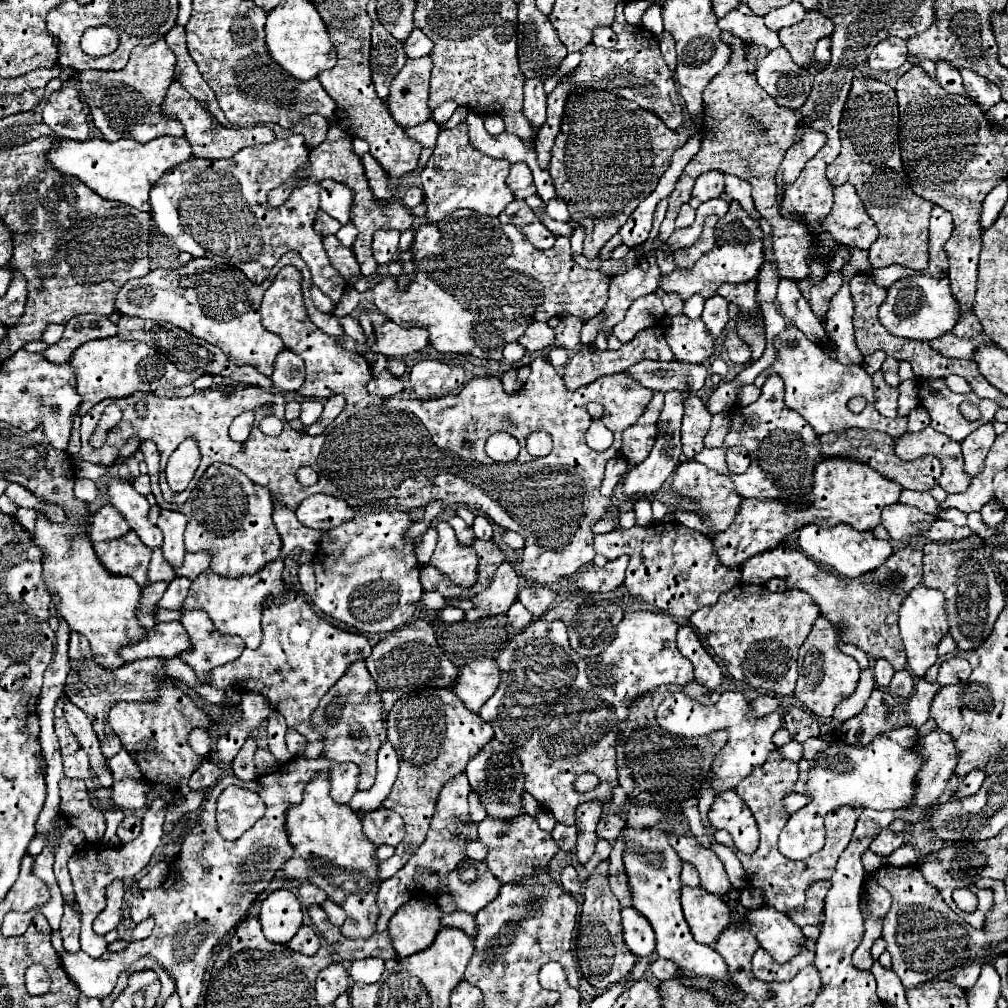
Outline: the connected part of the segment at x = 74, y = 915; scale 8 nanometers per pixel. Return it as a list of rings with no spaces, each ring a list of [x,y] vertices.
[[[65,906],[65,914],[61,920],[59,932],[63,934],[65,950],[67,952],[79,952],[79,912],[71,906]]]

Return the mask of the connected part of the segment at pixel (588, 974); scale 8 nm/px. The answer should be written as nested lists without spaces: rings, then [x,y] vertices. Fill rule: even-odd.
[[[601,862],[597,870],[593,870],[591,880],[585,882],[585,902],[575,942],[581,974],[597,990],[607,990],[611,984],[625,980],[635,964],[635,954],[631,954],[623,942],[619,900],[615,900],[615,896],[611,896],[611,890],[607,888],[607,868],[609,864]]]

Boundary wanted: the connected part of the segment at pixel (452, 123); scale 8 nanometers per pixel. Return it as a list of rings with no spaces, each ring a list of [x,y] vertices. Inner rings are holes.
[[[458,106],[452,117],[448,120],[448,122],[439,126],[440,130],[454,128],[455,126],[457,126],[457,124],[464,122],[467,118],[467,115],[468,110],[466,108]]]

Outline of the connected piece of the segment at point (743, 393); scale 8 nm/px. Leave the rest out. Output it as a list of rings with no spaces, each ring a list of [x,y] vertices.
[[[755,384],[743,386],[743,388],[739,390],[739,394],[737,394],[737,404],[743,404],[743,406],[753,404],[753,402],[759,398],[759,392],[761,392],[761,390],[759,390]]]

